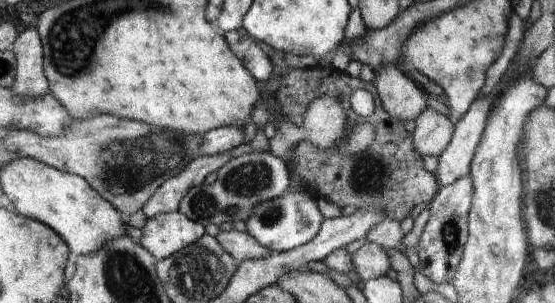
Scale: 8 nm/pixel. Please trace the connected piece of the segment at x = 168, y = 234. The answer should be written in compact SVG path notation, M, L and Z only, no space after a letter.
M179 211L158 214L148 218L141 229L140 246L156 261L166 259L201 239L206 234L204 228L201 223L186 219Z

